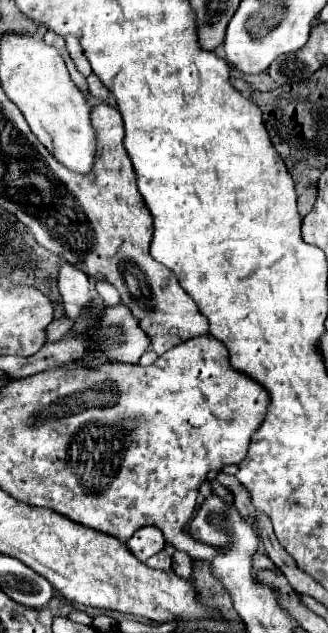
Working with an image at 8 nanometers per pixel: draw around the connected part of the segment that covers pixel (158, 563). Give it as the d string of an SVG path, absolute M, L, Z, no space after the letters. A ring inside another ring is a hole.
M162 550L162 552L158 552L154 558L148 558L148 562L146 562L150 568L156 568L156 570L172 570L172 558Z

